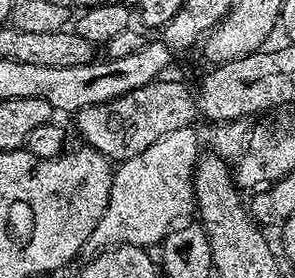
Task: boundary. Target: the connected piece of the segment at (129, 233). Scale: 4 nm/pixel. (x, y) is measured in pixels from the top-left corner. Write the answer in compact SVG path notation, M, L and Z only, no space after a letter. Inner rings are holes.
M191 127L168 131L164 139L156 139L152 147L132 155L114 170L108 207L100 215L100 223L86 240L86 249L101 251L116 245L157 246L166 234L196 209L194 168L200 156L198 137Z

